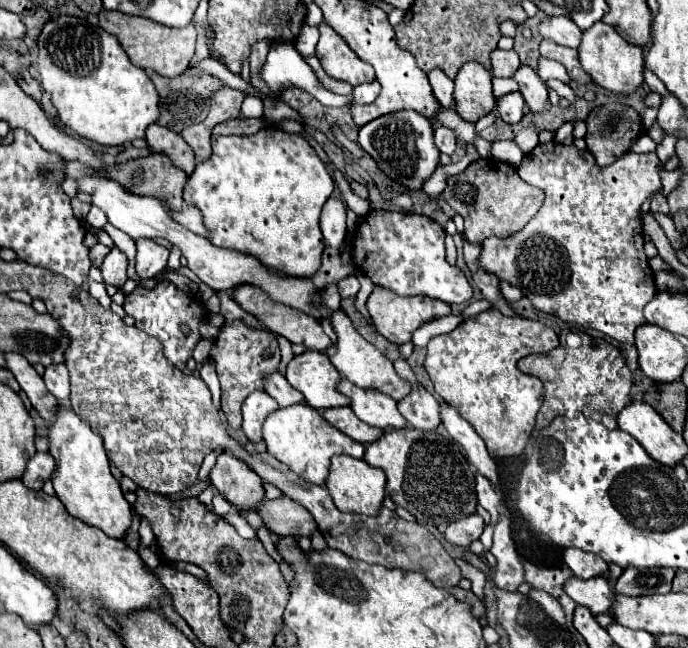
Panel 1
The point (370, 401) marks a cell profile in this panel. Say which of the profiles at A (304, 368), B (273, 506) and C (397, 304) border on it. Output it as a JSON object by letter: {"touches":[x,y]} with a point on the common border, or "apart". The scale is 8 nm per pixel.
{"A":{"touches":[342,392]},"B":"apart","C":"apart"}

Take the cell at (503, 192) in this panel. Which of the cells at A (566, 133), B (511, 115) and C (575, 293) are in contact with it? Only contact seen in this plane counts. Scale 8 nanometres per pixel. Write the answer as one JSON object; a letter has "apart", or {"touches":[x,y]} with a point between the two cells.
{"A":"apart","B":"apart","C":{"touches":[531,217]}}

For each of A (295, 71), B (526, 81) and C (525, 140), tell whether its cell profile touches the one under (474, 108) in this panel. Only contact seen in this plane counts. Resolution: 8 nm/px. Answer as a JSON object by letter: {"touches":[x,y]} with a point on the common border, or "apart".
{"A":"apart","B":"apart","C":"apart"}

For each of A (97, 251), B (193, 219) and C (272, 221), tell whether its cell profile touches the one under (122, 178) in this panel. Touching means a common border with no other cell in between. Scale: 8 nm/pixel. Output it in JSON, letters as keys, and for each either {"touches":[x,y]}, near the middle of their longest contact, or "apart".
{"A":"apart","B":{"touches":[179,211]},"C":{"touches":[182,190]}}

